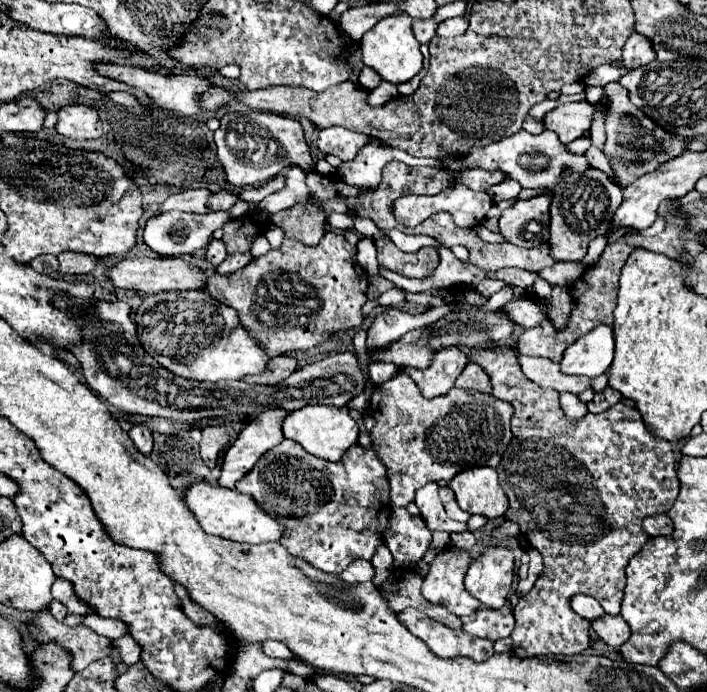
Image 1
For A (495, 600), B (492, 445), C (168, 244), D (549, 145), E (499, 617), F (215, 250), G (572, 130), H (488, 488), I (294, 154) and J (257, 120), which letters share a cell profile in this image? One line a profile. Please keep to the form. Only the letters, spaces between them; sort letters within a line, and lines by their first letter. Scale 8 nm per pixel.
A
B
C
D
E
F
G
H
I J

